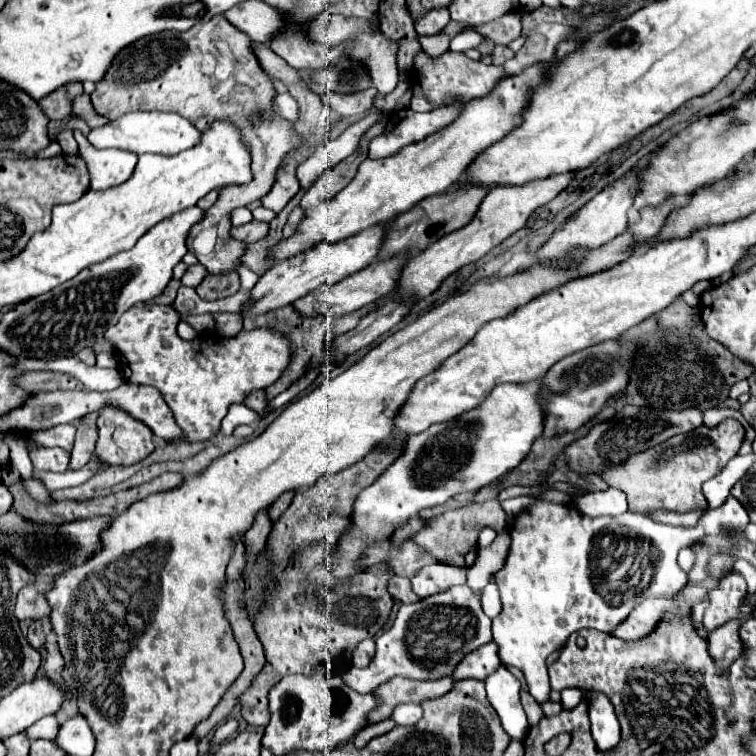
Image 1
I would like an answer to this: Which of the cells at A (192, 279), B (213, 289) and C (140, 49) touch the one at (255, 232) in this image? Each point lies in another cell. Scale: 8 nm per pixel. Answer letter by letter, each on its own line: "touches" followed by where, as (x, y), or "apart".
A: apart
B: apart
C: touches (234, 238)

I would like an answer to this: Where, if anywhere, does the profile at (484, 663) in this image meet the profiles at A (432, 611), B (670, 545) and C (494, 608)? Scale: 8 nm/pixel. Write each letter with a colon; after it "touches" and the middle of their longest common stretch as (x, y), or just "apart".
A: touches (468, 654)
B: touches (497, 652)
C: apart

